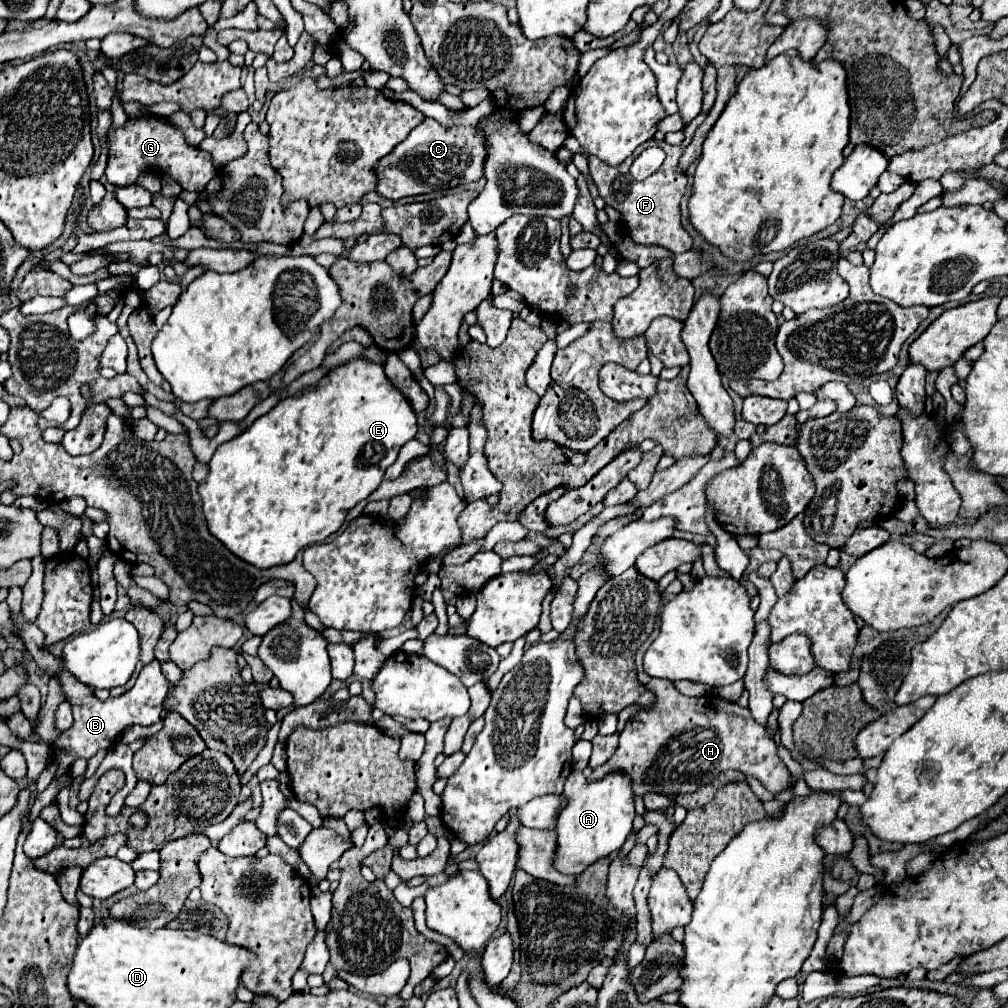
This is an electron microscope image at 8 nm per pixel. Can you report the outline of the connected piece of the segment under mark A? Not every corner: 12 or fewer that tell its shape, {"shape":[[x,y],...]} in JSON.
{"shape":[[573,771],[553,865],[581,875],[621,849],[635,817],[631,779]]}

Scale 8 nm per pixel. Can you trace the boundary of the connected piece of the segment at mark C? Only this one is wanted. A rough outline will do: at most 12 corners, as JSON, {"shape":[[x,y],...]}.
{"shape":[[425,119],[375,163],[397,201],[483,177],[473,127]]}

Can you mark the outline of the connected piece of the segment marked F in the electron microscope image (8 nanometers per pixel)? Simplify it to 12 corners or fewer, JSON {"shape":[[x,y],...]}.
{"shape":[[649,139],[667,153],[643,181],[595,155],[591,177],[617,209],[635,243],[691,249],[679,203],[687,175],[683,149]]}

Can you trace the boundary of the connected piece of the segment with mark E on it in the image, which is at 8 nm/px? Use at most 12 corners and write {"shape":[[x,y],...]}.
{"shape":[[363,359],[217,447],[207,527],[259,569],[339,531],[415,433]]}

